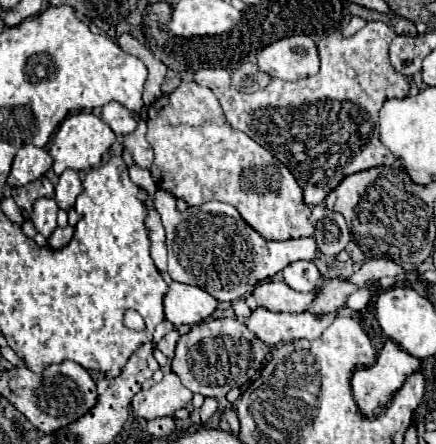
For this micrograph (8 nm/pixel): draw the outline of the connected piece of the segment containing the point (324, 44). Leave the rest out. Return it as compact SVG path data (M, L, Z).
M368 22L350 38L334 32L318 42L320 72L316 76L296 82L272 78L272 82L264 90L252 94L238 92L230 84L230 74L224 68L202 68L194 72L194 82L210 88L218 96L228 124L236 130L242 130L260 146L270 150L302 186L304 202L316 206L324 202L328 192L334 190L344 176L374 166L392 166L398 160L394 158L394 154L390 154L390 150L386 150L386 146L382 146L378 138L378 110L386 100L404 98L410 90L408 80L398 74L388 60L388 44L394 36L394 30L390 30L384 22Z

